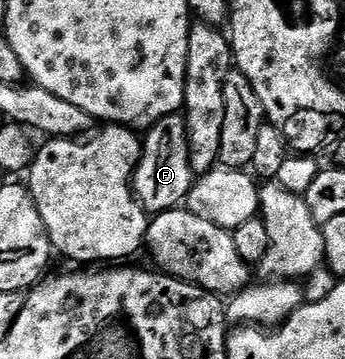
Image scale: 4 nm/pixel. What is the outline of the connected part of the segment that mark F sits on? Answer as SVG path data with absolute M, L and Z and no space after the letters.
M184 115L168 116L144 133L141 161L133 172L132 190L146 213L167 212L178 207L193 189L195 173L189 161L189 125Z

